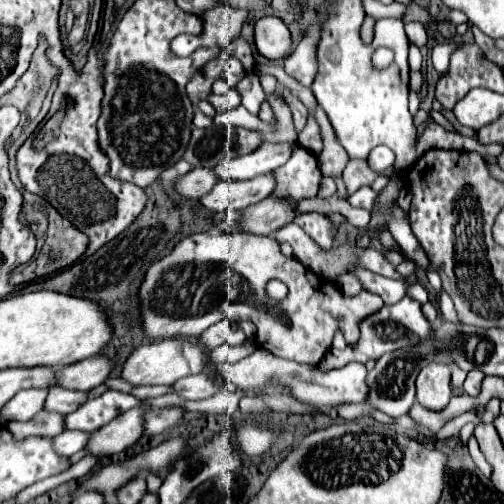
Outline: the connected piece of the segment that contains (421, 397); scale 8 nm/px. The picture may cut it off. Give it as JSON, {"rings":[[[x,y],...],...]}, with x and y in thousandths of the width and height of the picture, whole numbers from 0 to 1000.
{"rings":[[[857,720],[833,736],[825,756],[825,792],[837,808],[853,815],[873,815],[889,804],[897,788],[897,764],[893,764],[893,728]]]}

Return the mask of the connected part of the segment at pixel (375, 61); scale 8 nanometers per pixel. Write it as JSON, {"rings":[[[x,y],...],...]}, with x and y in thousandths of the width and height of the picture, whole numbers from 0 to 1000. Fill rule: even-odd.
{"rings":[[[750,97],[742,109],[738,109],[738,129],[746,137],[766,137],[770,125],[778,125],[778,101],[774,97]]]}

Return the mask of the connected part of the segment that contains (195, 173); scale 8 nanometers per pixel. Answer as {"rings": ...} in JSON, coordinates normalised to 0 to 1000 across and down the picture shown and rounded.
{"rings":[[[381,335],[377,343],[361,347],[361,355],[349,363],[349,375],[373,395],[397,395],[413,387],[433,359],[437,355],[421,335]]]}

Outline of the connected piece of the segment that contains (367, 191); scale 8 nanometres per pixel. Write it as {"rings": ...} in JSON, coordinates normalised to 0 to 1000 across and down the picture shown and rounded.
{"rings":[[[714,371],[702,387],[690,391],[690,403],[694,403],[698,411],[718,411],[718,415],[738,419],[742,395],[746,395],[746,383],[738,379],[738,371]]]}

